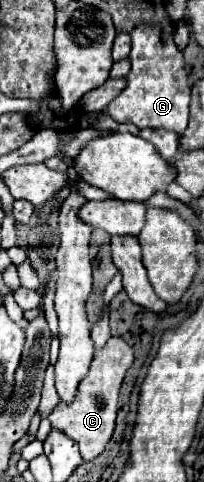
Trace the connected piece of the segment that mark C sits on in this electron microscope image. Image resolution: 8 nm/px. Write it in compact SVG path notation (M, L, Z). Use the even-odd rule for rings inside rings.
M110 338L108 344L94 354L90 372L86 380L82 380L74 404L60 402L56 410L48 416L54 430L64 432L68 438L72 438L80 446L80 454L86 462L98 458L114 434L116 412L118 412L118 390L132 360L134 360L132 348L122 338Z

